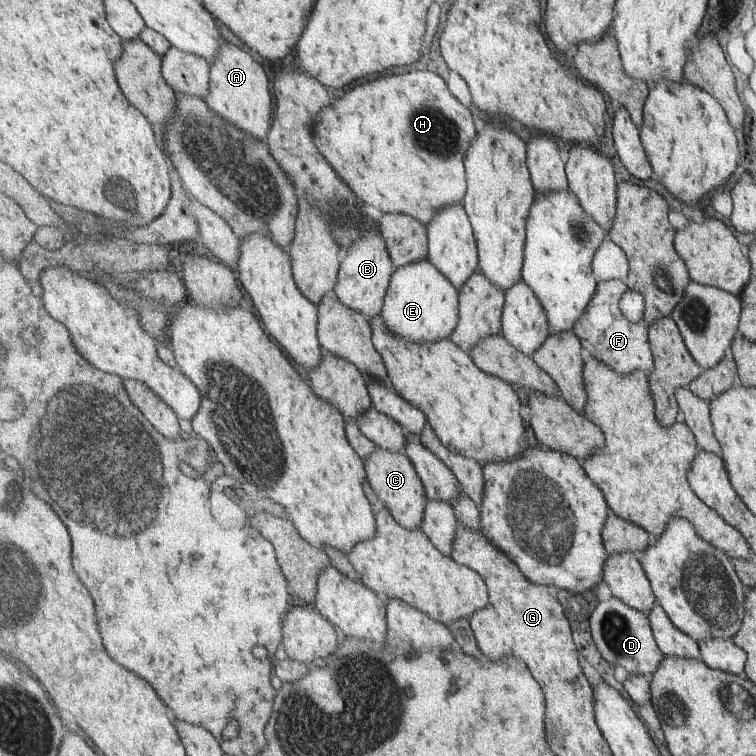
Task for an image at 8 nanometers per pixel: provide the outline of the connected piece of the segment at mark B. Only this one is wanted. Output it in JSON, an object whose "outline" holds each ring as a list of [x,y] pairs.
{"outline":[[[380,228],[367,229],[363,236],[348,248],[348,252],[344,252],[338,283],[333,292],[337,294],[339,300],[343,301],[343,304],[371,319],[381,314],[383,310],[394,269],[394,262]]]}

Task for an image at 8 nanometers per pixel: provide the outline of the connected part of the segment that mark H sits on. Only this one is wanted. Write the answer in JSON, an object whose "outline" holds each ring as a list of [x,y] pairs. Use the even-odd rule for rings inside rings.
{"outline":[[[429,70],[381,76],[357,85],[331,106],[322,108],[314,118],[314,141],[338,175],[370,209],[380,214],[408,214],[429,226],[443,207],[463,203],[468,189],[465,156],[478,132],[471,110],[457,98],[447,82]]]}

